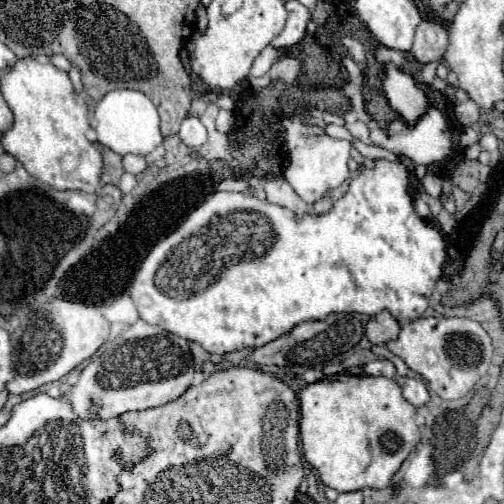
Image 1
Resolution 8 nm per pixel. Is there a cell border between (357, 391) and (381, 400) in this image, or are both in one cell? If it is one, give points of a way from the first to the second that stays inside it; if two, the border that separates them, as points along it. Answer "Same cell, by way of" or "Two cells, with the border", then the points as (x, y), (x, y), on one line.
Same cell, by way of (369, 396)

